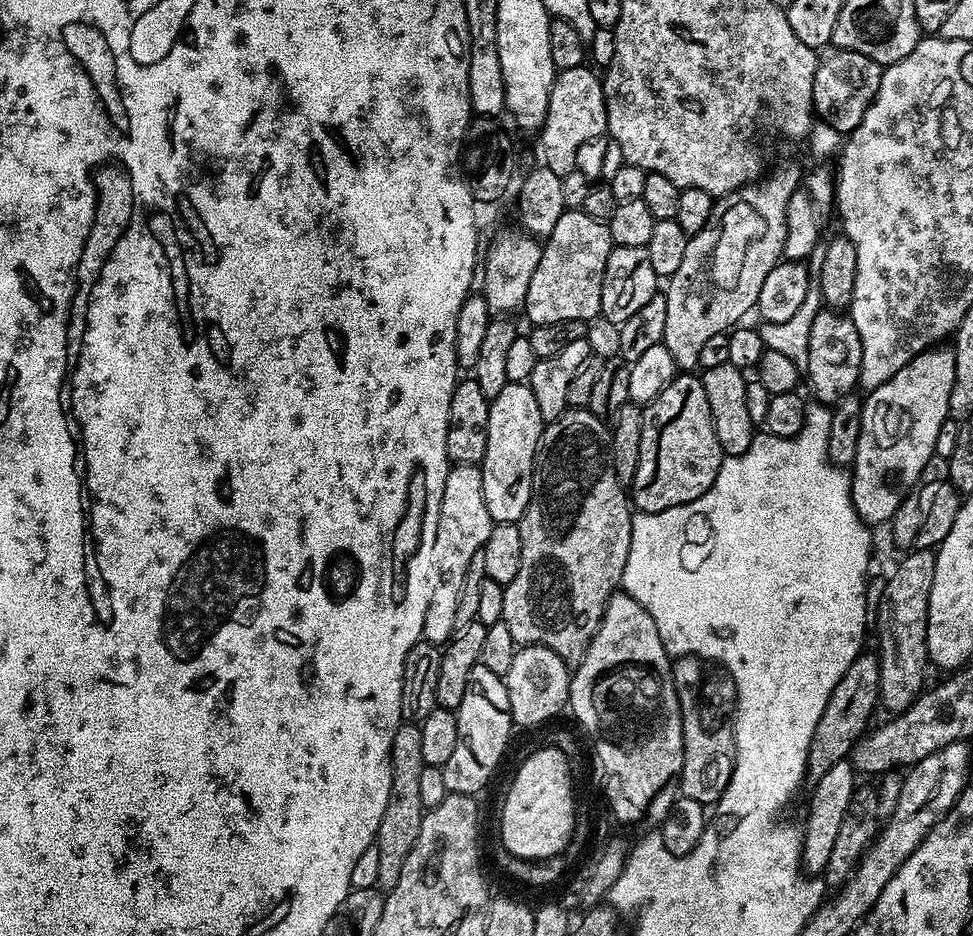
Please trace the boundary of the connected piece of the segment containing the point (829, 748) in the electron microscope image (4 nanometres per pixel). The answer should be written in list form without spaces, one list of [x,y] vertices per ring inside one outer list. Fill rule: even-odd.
[[[861,651],[860,655],[850,662],[846,674],[834,686],[830,694],[830,702],[826,702],[826,710],[822,710],[822,718],[818,718],[818,726],[814,726],[814,738],[810,738],[808,751],[809,781],[815,782],[830,770],[837,762],[849,759],[852,747],[860,741],[861,736],[869,731],[873,723],[872,711],[877,710],[879,701],[879,670],[880,658],[875,651]]]

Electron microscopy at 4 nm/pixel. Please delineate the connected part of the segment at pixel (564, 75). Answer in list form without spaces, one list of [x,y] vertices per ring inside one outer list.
[[[588,66],[562,68],[557,71],[556,81],[550,90],[550,106],[538,133],[539,163],[554,170],[554,174],[562,178],[577,171],[576,159],[580,156],[580,147],[598,139],[600,135],[603,137],[608,130],[604,81],[597,73],[595,76],[591,71],[596,73]]]

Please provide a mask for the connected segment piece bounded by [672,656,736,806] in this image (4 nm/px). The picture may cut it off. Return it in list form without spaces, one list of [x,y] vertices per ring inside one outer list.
[[[681,656],[673,663],[672,681],[676,687],[676,697],[682,698],[680,704],[680,712],[686,712],[686,734],[684,748],[690,748],[690,752],[684,752],[682,758],[682,770],[678,777],[678,790],[680,796],[686,798],[694,798],[694,802],[705,806],[715,805],[719,801],[721,794],[726,790],[726,786],[732,777],[732,771],[736,765],[736,758],[730,758],[730,754],[736,754],[736,746],[730,746],[730,742],[736,742],[736,734],[733,732],[722,732],[722,734],[706,734],[702,730],[702,722],[698,718],[698,710],[696,710],[696,702],[692,698],[688,698],[686,688],[692,684],[692,680],[696,680],[696,672],[698,672],[698,662],[704,661],[701,656]]]

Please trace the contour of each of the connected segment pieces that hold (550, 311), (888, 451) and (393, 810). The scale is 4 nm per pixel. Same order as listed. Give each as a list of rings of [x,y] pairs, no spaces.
[[[565,210],[554,230],[543,241],[538,270],[534,270],[534,278],[530,278],[530,290],[522,309],[523,315],[528,315],[529,325],[571,320],[591,322],[599,317],[602,274],[613,247],[612,235],[605,221],[590,218],[590,214],[583,210]]]
[[[933,346],[863,397],[862,430],[858,434],[858,454],[850,465],[850,479],[852,501],[865,524],[887,525],[908,493],[920,483],[926,462],[937,451],[944,420],[949,419],[955,362],[951,347]]]
[[[401,722],[396,727],[392,743],[392,781],[390,798],[382,814],[382,822],[376,831],[374,853],[376,852],[376,880],[381,889],[393,888],[402,874],[402,865],[406,863],[406,854],[418,842],[418,830],[422,830],[422,818],[426,809],[418,795],[418,778],[426,766],[422,758],[422,730],[419,723]]]

